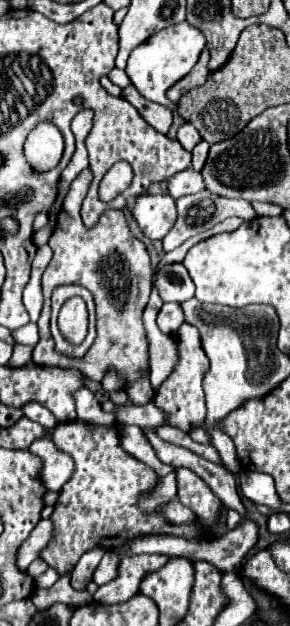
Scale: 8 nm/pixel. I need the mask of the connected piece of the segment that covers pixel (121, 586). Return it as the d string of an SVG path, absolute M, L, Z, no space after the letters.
M132 555L124 557L120 563L118 577L94 593L94 601L98 603L124 603L138 593L138 585L144 573L152 573L152 569L162 567L168 561L166 555Z

